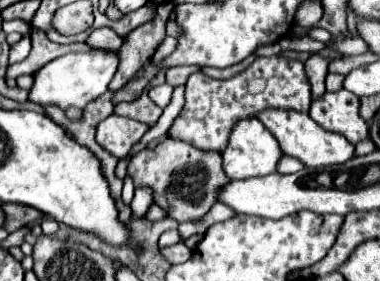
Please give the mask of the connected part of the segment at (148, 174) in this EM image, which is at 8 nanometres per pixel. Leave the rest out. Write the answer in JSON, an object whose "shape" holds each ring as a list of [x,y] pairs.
{"shape":[[[166,138],[156,148],[144,148],[138,152],[130,164],[128,174],[134,180],[134,186],[150,186],[154,190],[154,204],[168,210],[168,216],[178,222],[198,222],[208,214],[216,202],[214,192],[218,184],[230,180],[222,170],[222,156],[214,152],[202,152],[192,144],[182,140]]]}

